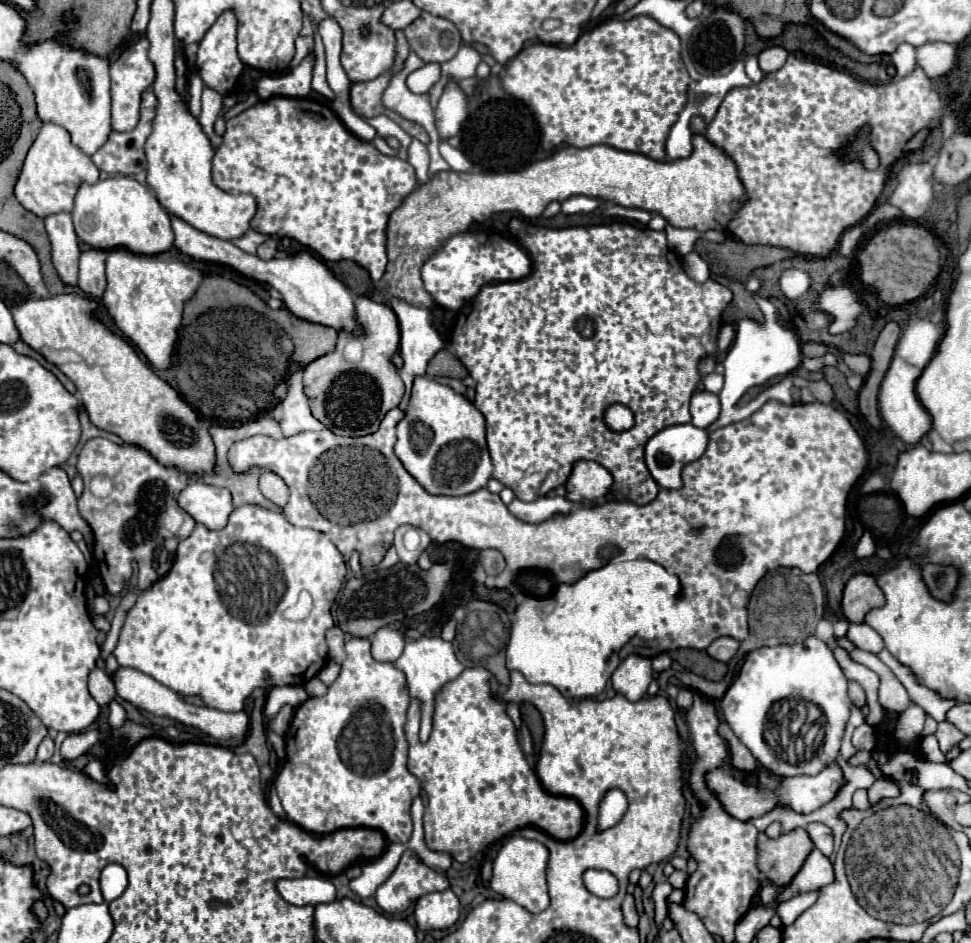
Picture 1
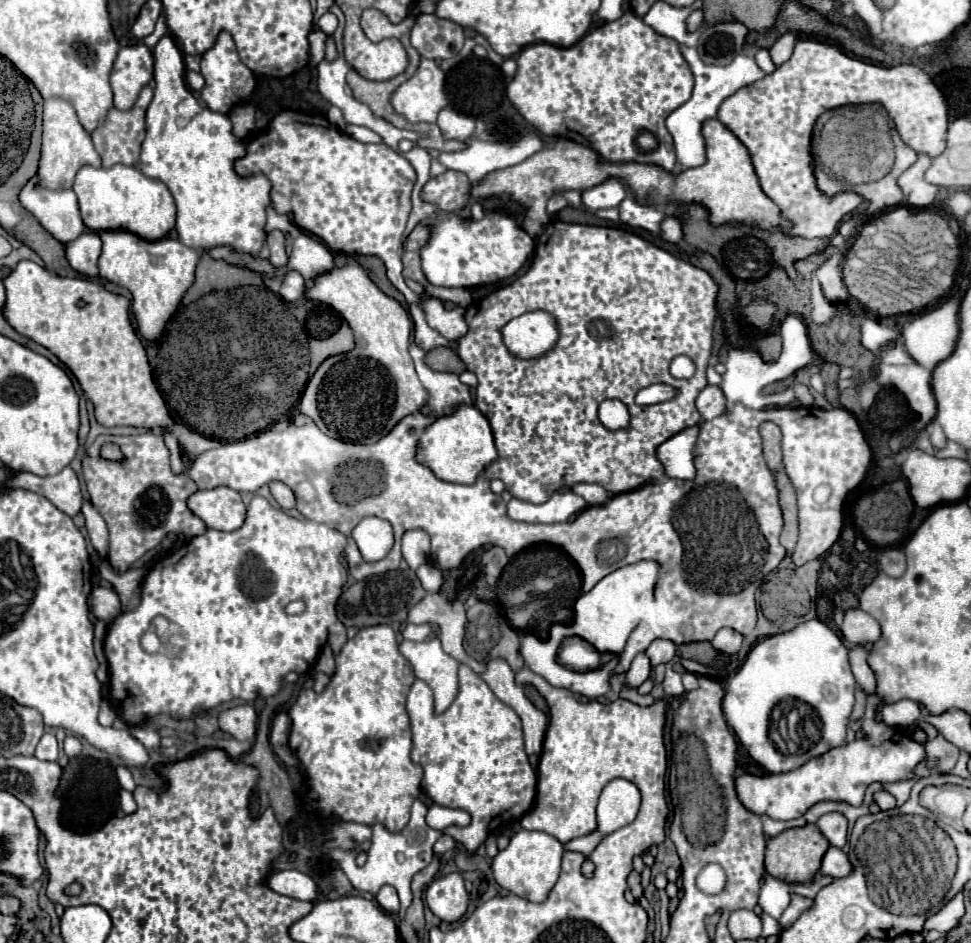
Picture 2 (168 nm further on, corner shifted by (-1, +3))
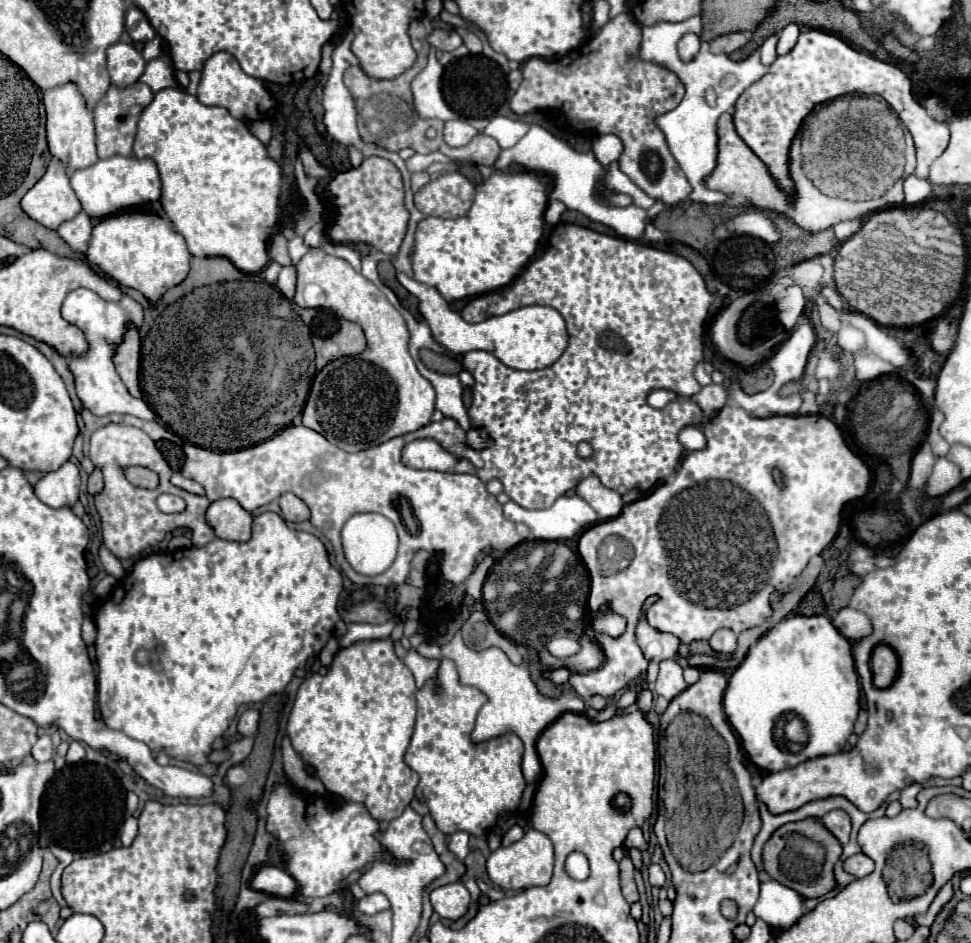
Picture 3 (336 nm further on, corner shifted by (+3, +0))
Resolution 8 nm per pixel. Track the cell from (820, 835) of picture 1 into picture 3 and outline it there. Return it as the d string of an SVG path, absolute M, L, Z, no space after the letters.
M832 810L820 818L820 822L838 838L838 842L844 846L850 836L850 818L844 810Z

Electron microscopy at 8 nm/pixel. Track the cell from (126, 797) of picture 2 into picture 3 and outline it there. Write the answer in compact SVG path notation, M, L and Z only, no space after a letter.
M128 816L128 818L124 820L124 824L122 824L122 834L120 834L122 844L124 844L124 846L130 846L130 842L132 842L134 836L136 836L136 832L138 832L138 820L136 820L136 816Z

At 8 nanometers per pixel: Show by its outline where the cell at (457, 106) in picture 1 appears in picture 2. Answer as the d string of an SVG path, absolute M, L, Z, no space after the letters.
M446 107L440 111L438 127L442 129L446 139L460 139L460 141L466 141L468 137L472 137L472 133L476 129L476 125L470 117L454 111L452 107Z

